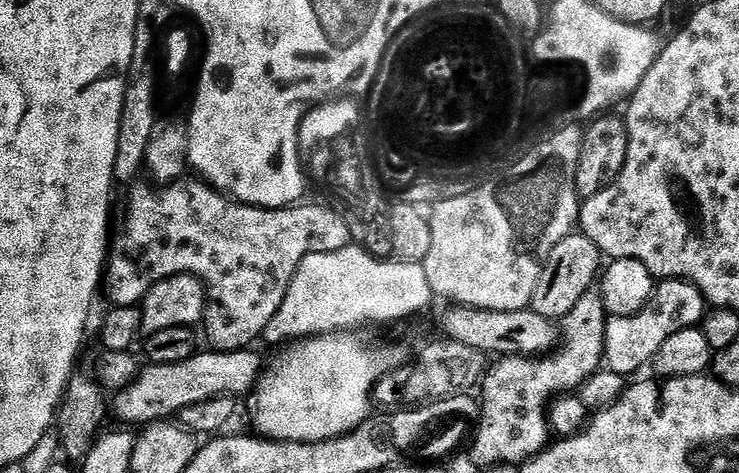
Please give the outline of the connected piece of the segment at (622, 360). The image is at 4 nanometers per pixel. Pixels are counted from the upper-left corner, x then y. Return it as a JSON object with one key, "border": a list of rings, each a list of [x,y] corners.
{"border":[[[660,280],[640,310],[629,316],[608,316],[605,319],[603,367],[625,378],[631,377],[631,372],[639,368],[647,369],[658,346],[662,346],[670,334],[697,327],[705,315],[705,298],[694,285],[687,280]]]}

